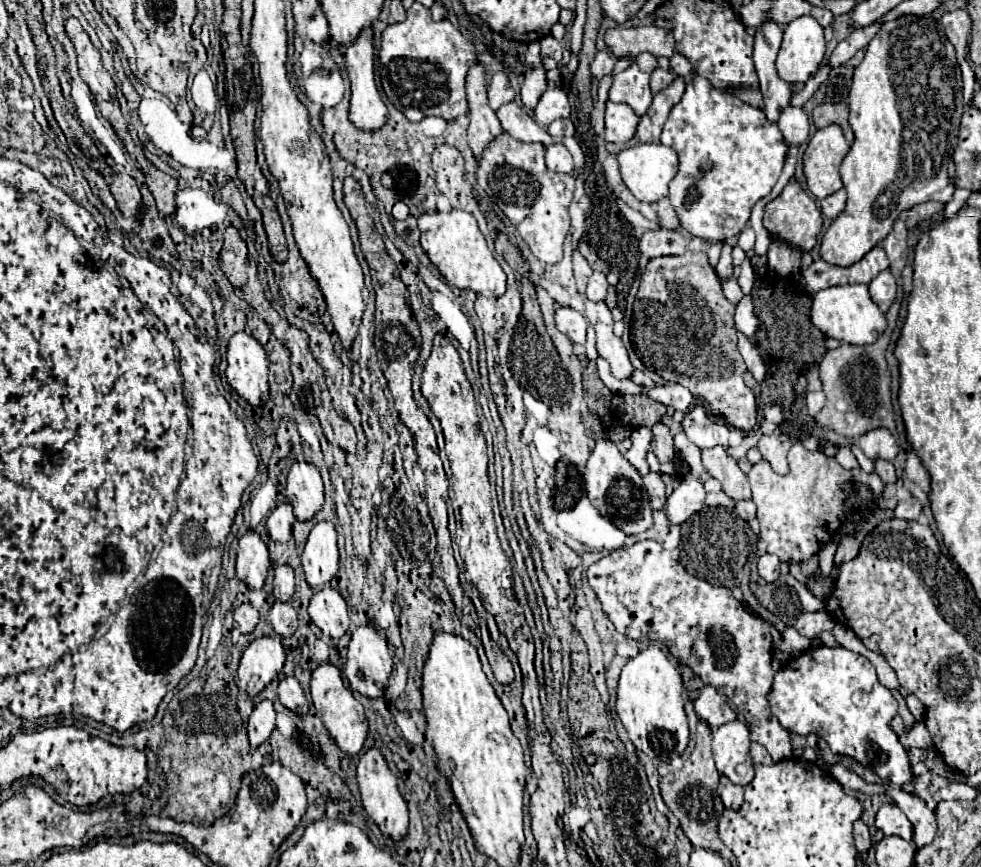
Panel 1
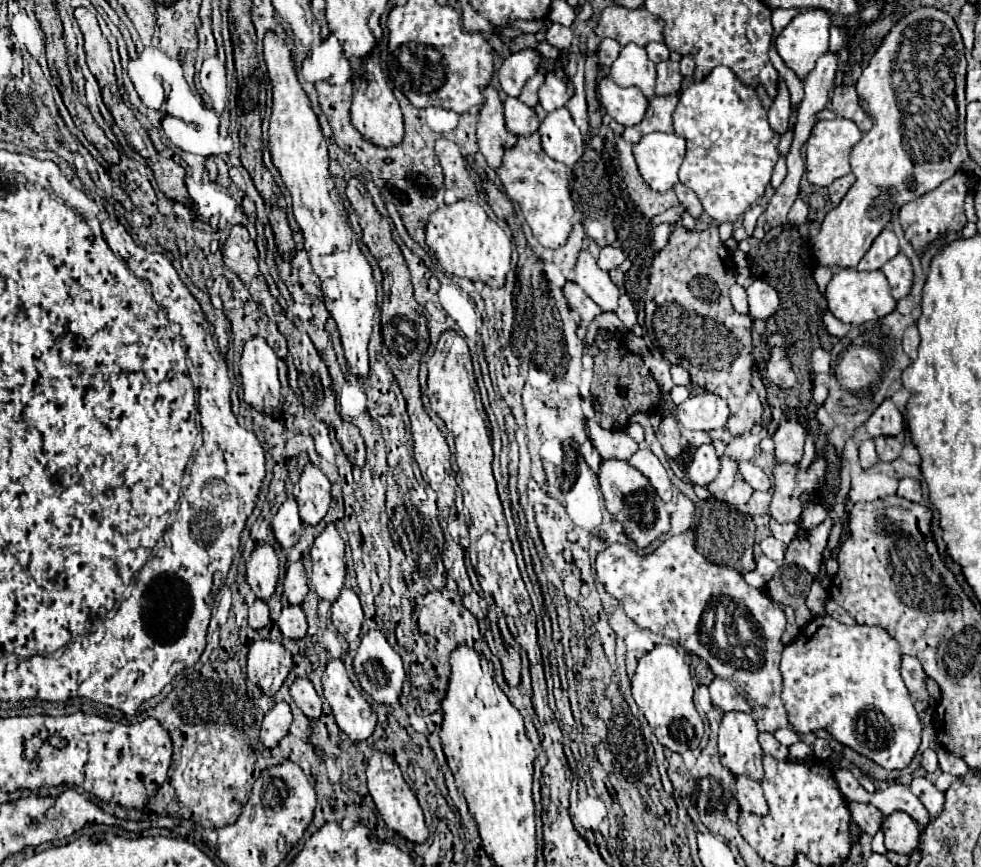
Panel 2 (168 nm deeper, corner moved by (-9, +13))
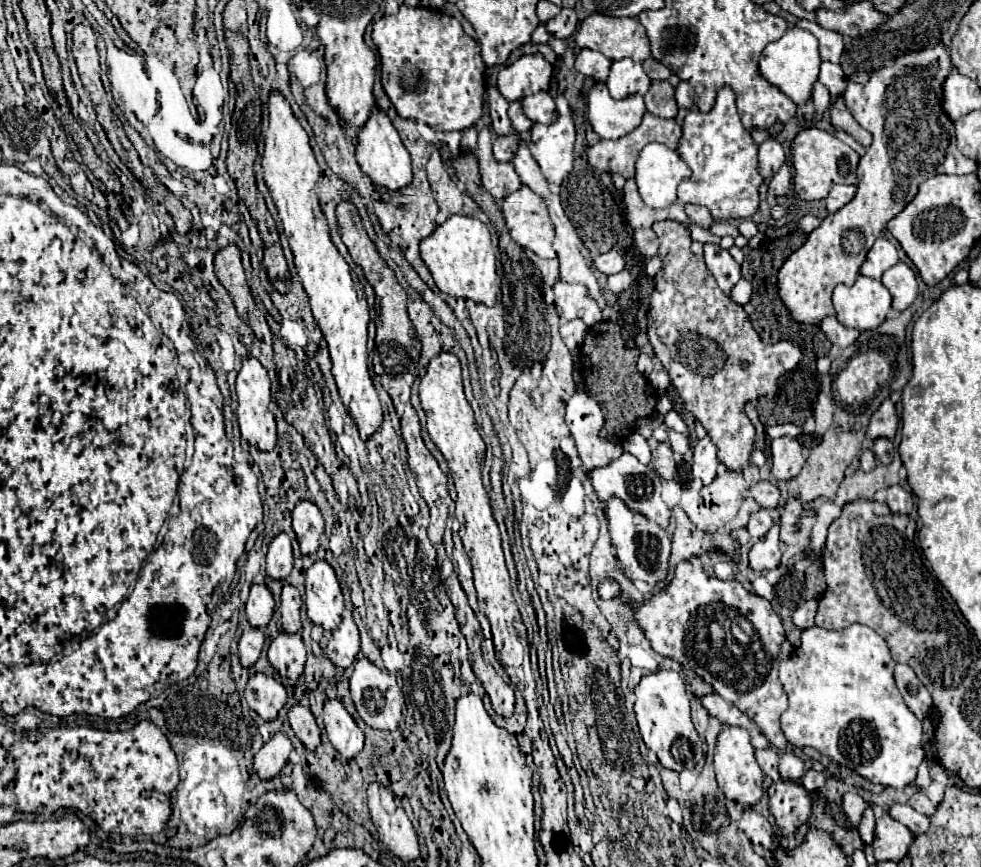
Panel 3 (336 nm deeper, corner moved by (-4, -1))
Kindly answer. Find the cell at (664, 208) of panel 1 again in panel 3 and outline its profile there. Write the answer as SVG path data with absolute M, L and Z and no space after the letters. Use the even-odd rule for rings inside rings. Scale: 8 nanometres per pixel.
M686 205L686 215L690 217L692 223L708 229L712 225L712 217L708 215L706 207L696 207L696 205Z

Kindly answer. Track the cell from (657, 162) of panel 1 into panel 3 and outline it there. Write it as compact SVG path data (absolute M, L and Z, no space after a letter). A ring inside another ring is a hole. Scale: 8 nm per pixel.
M648 143L636 161L636 183L646 205L662 209L676 201L676 187L690 177L690 167L662 143Z

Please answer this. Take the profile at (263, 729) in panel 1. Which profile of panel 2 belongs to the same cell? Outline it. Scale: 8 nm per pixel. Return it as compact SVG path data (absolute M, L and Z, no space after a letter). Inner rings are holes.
M279 701L263 719L261 725L261 743L267 749L273 749L287 733L291 725L291 709L285 701Z

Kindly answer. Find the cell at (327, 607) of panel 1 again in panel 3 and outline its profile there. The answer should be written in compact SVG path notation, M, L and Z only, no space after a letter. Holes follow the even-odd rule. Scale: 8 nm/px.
M344 617L338 629L332 633L332 639L326 647L326 655L336 667L346 669L354 663L358 651L360 651L358 627L352 617Z

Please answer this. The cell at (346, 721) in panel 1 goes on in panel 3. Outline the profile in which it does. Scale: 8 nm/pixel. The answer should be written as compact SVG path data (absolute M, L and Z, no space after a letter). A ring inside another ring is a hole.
M326 699L324 703L324 727L328 733L330 743L336 747L336 751L352 759L358 755L364 747L364 733L352 719L352 715L346 711L340 699Z

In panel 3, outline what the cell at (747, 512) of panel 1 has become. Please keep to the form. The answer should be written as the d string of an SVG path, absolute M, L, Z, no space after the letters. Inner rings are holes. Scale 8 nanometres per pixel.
M760 509L760 511L752 513L752 515L750 515L750 521L748 521L748 525L746 525L748 533L750 533L752 537L758 537L758 539L764 537L770 527L772 527L772 517L770 517L770 511L768 511L768 509Z

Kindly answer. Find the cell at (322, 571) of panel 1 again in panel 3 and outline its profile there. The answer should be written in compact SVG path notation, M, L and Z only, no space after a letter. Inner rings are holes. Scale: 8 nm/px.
M326 559L314 561L306 571L306 613L312 623L336 629L344 611L342 589Z

